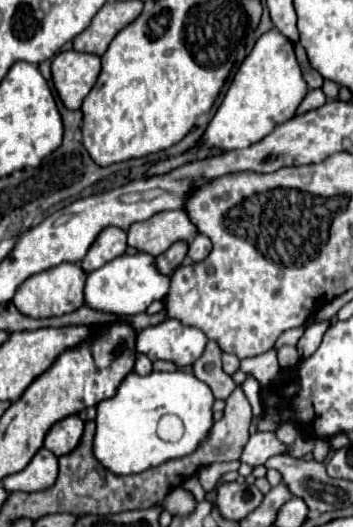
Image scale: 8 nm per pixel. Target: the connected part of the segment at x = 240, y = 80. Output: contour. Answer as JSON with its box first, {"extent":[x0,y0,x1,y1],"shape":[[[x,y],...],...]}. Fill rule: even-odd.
{"extent":[144,29,308,177],"shape":[[[270,29],[268,33],[258,37],[258,41],[254,43],[254,49],[246,55],[246,59],[238,67],[238,71],[224,95],[224,101],[220,103],[216,115],[208,123],[204,135],[200,137],[196,147],[188,149],[186,153],[182,153],[178,157],[158,161],[144,173],[144,177],[164,175],[184,163],[190,163],[196,159],[200,149],[232,151],[232,149],[242,149],[242,147],[250,147],[250,145],[258,143],[268,133],[272,133],[276,125],[294,117],[294,113],[296,113],[298,105],[302,103],[302,99],[306,97],[306,93],[308,93],[308,85],[296,63],[294,43],[288,37],[284,37],[278,29]]]}

